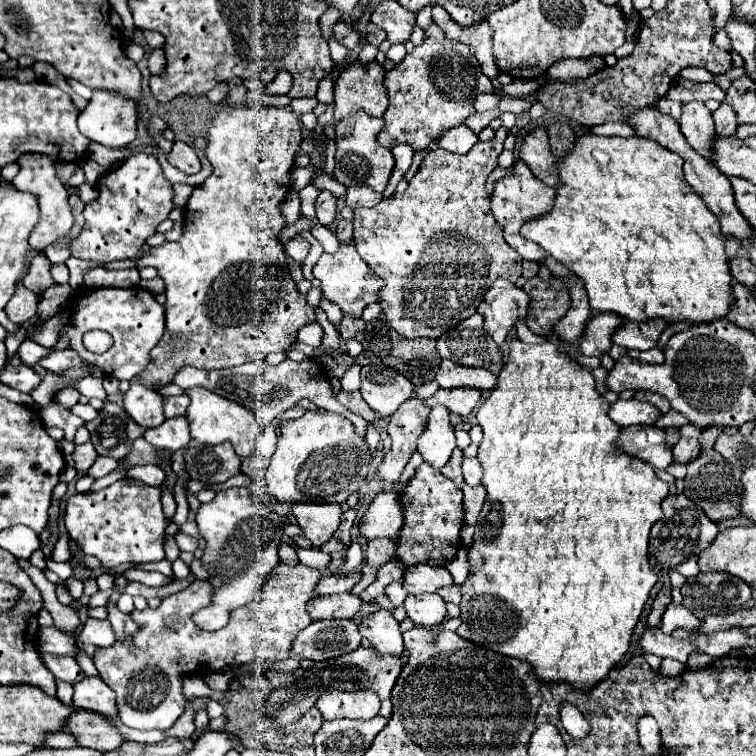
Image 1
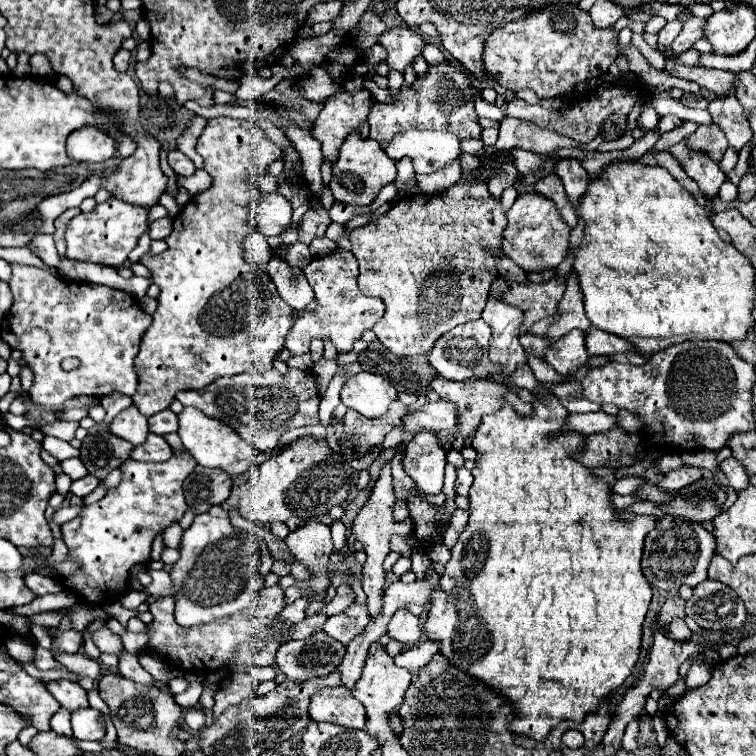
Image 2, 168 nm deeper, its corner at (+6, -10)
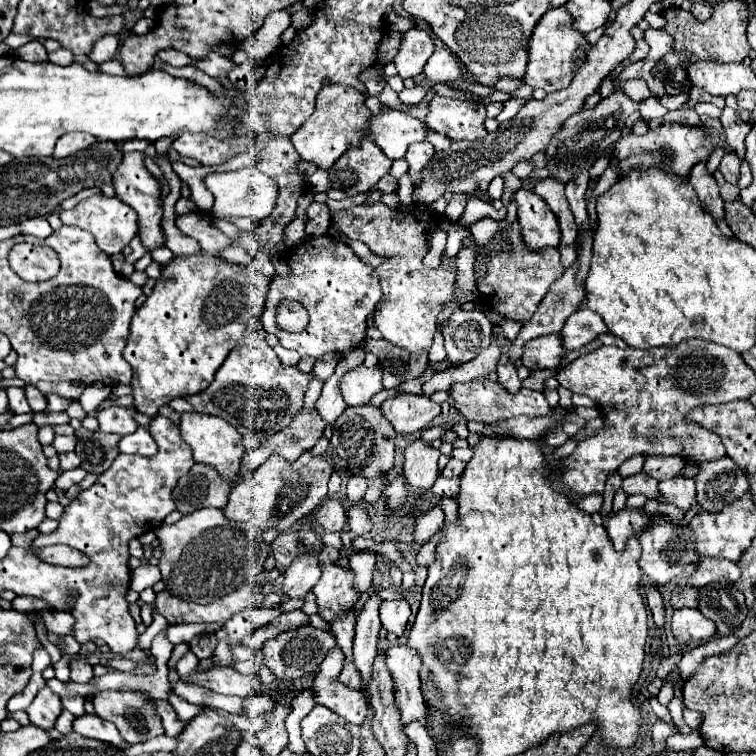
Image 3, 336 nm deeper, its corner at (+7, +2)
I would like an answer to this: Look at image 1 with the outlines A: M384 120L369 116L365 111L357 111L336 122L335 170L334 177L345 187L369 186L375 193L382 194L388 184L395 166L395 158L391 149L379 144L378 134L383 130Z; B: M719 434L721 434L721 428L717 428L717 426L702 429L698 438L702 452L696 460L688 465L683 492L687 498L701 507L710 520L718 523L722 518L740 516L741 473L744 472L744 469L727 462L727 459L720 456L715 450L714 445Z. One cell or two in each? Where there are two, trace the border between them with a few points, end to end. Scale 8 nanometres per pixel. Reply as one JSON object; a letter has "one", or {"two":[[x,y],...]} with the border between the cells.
{"A":"one","B":"one"}

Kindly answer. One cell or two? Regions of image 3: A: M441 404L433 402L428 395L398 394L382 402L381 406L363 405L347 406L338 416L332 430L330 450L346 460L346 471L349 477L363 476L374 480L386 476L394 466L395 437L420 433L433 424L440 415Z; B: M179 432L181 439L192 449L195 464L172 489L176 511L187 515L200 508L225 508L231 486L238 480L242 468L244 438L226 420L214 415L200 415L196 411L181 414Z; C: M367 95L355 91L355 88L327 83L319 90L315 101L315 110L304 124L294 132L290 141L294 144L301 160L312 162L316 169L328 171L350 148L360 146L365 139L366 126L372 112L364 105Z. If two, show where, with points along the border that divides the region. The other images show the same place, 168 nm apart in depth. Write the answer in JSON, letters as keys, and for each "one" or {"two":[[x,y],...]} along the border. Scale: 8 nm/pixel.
{"A":{"two":[[379,407],[380,414],[397,434]]},"B":{"two":[[195,463],[207,464],[231,484]]},"C":"one"}

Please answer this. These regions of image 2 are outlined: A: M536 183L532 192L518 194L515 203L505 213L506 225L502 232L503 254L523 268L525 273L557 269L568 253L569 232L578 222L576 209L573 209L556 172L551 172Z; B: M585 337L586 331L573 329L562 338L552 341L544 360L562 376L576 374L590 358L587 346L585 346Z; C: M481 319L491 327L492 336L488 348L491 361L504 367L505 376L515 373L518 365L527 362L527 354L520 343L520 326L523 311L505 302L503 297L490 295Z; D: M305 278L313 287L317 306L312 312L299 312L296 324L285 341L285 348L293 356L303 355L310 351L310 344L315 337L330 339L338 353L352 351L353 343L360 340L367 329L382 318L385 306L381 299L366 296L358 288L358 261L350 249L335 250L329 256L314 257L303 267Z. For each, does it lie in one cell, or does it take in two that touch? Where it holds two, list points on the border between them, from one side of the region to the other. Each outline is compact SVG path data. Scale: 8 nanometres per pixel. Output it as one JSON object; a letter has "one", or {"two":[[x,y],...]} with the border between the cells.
{"A":{"two":[[533,191],[550,197],[564,221],[572,228]]},"B":"one","C":"one","D":"one"}

